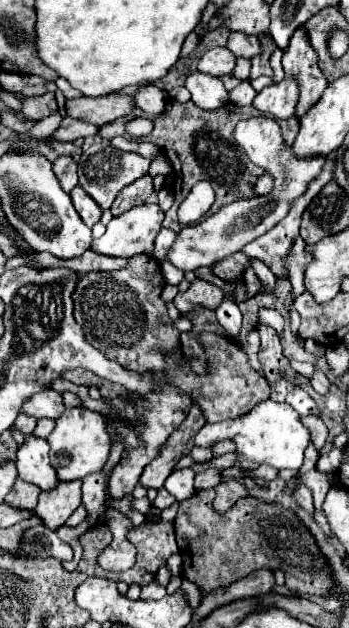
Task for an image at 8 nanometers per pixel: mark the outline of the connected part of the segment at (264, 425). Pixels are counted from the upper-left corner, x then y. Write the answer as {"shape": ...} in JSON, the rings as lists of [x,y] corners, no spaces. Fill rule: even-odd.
{"shape":[[[265,400],[265,402],[257,404],[257,408],[253,408],[249,414],[245,414],[237,420],[205,424],[195,436],[195,446],[209,448],[227,438],[235,440],[237,454],[241,454],[249,462],[255,462],[255,464],[265,462],[275,468],[295,468],[295,470],[301,468],[305,448],[309,446],[309,430],[301,422],[299,414],[289,404],[273,402],[273,400]]]}

